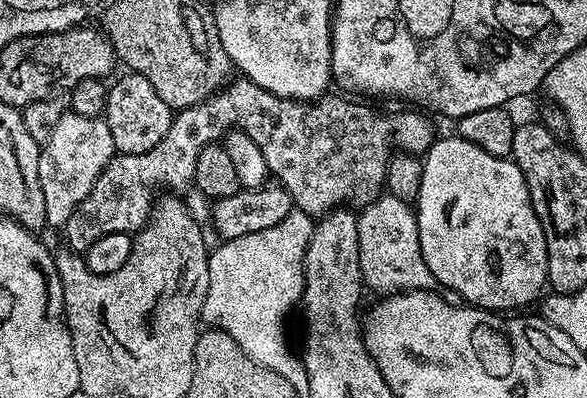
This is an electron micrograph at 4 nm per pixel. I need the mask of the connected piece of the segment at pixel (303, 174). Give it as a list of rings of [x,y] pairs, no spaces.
[[[245,78],[231,79],[221,90],[209,96],[204,102],[200,102],[196,106],[188,106],[187,108],[179,108],[173,113],[170,129],[160,143],[152,150],[148,150],[144,154],[116,154],[108,162],[108,166],[104,166],[104,170],[100,174],[100,178],[96,178],[96,186],[92,186],[92,194],[88,194],[88,198],[84,198],[84,202],[80,202],[78,209],[72,214],[72,218],[68,218],[68,222],[64,225],[64,233],[66,232],[65,242],[71,249],[77,253],[84,254],[92,246],[94,242],[100,242],[100,238],[104,238],[104,234],[116,234],[117,232],[129,232],[137,234],[147,224],[151,212],[154,211],[154,205],[159,199],[163,190],[169,190],[174,194],[182,194],[182,191],[188,189],[194,183],[194,175],[196,174],[196,158],[200,158],[200,150],[204,150],[204,146],[209,144],[217,144],[225,137],[226,133],[231,130],[237,130],[248,134],[248,138],[252,138],[252,142],[256,142],[256,146],[260,146],[260,150],[264,150],[264,162],[268,162],[270,167],[270,176],[273,177],[281,187],[285,188],[290,196],[290,203],[297,211],[308,214],[312,218],[321,218],[327,212],[333,212],[339,206],[365,206],[381,196],[384,192],[386,183],[386,167],[390,162],[392,153],[397,150],[399,152],[409,152],[411,154],[424,154],[432,147],[436,139],[434,128],[430,125],[431,117],[423,114],[418,110],[410,110],[414,112],[377,112],[374,108],[369,108],[366,104],[353,104],[350,100],[341,100],[338,96],[327,94],[318,97],[313,102],[303,102],[300,100],[285,100],[271,92],[265,92],[260,86],[256,86],[256,82]]]

